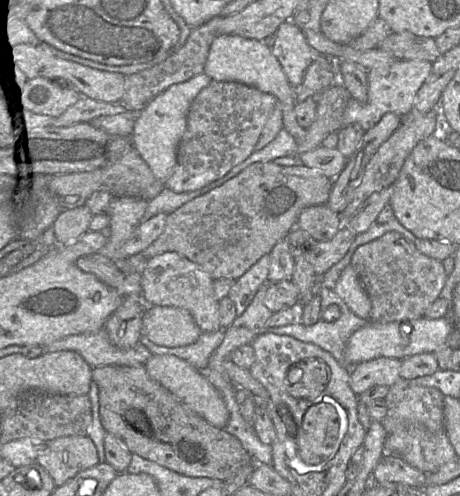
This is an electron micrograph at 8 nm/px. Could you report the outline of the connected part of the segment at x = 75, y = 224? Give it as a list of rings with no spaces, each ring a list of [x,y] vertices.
[[[85,205],[63,210],[52,224],[58,245],[69,245],[77,241],[89,231],[93,216],[91,210]]]

